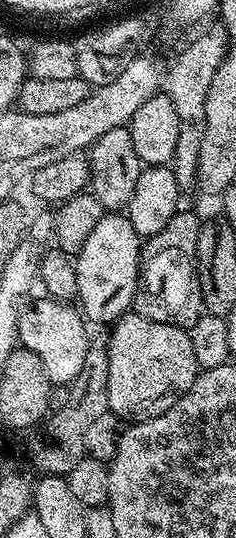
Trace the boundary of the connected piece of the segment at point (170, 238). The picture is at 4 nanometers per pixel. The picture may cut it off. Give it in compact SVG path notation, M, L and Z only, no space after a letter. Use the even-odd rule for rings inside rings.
M179 209L160 229L142 244L142 260L138 266L138 284L134 294L133 314L189 329L204 313L202 292L198 290L196 241L200 241L203 220L194 211Z

